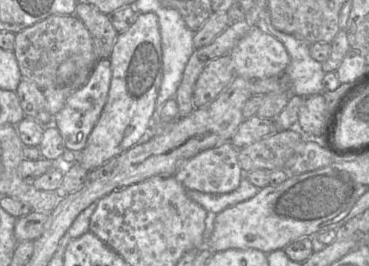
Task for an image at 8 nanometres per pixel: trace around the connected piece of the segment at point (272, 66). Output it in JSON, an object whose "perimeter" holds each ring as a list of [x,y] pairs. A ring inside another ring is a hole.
{"perimeter":[[[258,26],[242,37],[229,55],[235,75],[248,80],[282,74],[290,63],[285,46]]]}

